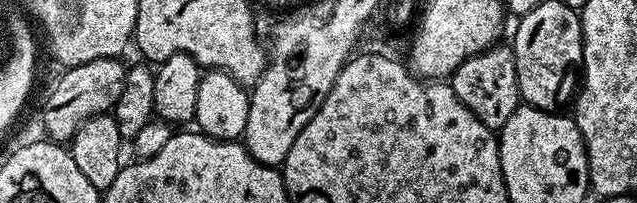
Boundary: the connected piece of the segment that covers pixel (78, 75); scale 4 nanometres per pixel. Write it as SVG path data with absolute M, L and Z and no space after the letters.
M116 57L96 59L83 66L68 68L61 74L63 76L56 82L47 100L49 108L43 114L43 122L52 141L70 141L84 121L93 115L108 113L117 104L127 71L126 65L121 62Z

